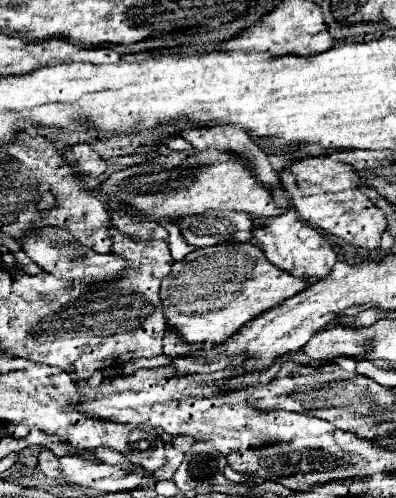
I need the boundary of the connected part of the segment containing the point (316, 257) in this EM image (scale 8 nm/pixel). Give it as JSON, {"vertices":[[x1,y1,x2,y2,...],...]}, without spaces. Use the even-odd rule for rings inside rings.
{"vertices":[[288,207,284,215,270,217,266,221,268,221,268,225,254,229,254,237,260,241,262,251,266,253,270,263,274,263,282,271,286,271,294,277,302,277,306,281,314,281,314,279,320,279,330,273,332,265,338,259,334,247,314,227,300,223,296,217,296,211,292,207]]}

